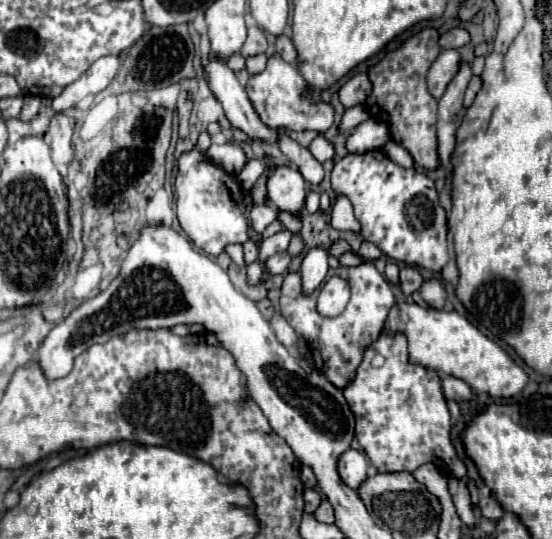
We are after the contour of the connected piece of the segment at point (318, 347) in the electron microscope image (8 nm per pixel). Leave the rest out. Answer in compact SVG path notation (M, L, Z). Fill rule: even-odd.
M361 261L355 267L331 267L329 271L335 271L339 277L347 279L351 285L351 301L343 315L337 317L323 317L317 311L317 293L311 297L305 297L301 293L301 275L299 273L289 273L283 281L281 287L281 313L289 321L289 325L309 343L313 363L321 365L321 373L333 381L337 387L345 387L353 381L355 367L361 363L361 351L379 337L381 329L385 327L385 319L395 305L393 291L385 277L375 269L371 261ZM329 369L335 369L331 375ZM333 377L333 379L331 379Z

